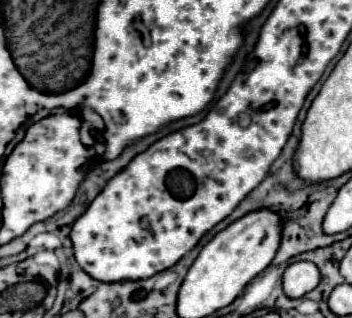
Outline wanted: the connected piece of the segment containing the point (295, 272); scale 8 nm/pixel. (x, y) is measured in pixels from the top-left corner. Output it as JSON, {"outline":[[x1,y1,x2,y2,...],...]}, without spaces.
{"outline":[[294,262,284,272,284,294,288,298,300,298,314,290,320,282,320,272,312,262]]}

